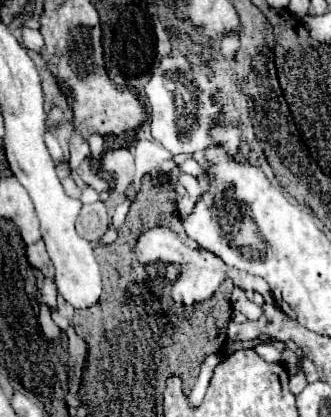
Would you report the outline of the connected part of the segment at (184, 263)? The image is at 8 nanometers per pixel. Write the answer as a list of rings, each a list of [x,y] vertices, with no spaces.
[[[156,226],[156,228],[150,228],[150,230],[142,232],[138,236],[138,242],[136,242],[136,258],[142,266],[150,266],[150,264],[176,264],[178,266],[180,274],[174,282],[170,282],[170,296],[172,296],[174,302],[182,302],[182,304],[202,302],[202,300],[210,298],[226,278],[230,278],[242,290],[260,292],[266,298],[266,304],[274,304],[272,292],[270,292],[268,284],[262,278],[246,274],[246,272],[240,274],[236,268],[226,266],[214,252],[210,252],[206,248],[198,248],[198,250],[186,248],[180,242],[180,238],[168,226]]]

